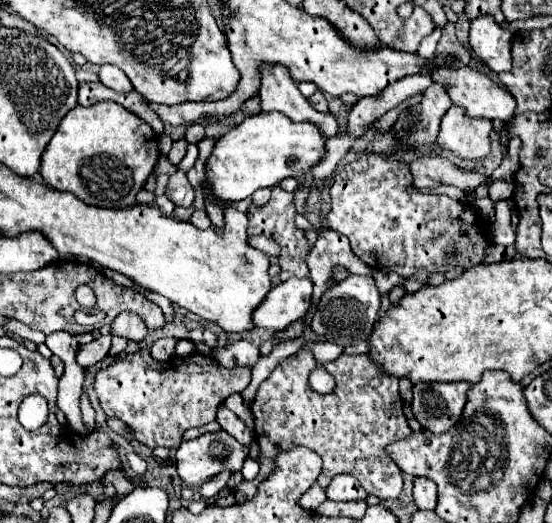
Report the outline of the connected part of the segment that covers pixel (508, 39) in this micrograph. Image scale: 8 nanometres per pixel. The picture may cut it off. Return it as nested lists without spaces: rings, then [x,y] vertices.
[[[476,17],[470,23],[470,45],[474,53],[486,63],[494,73],[510,71],[512,57],[512,33],[506,27],[500,27],[492,17]]]

